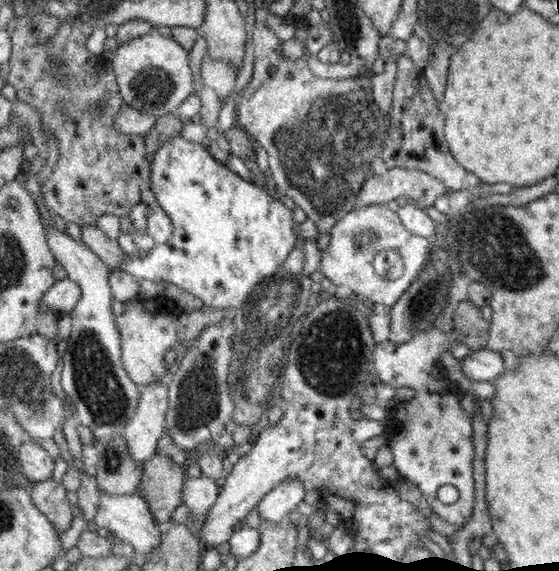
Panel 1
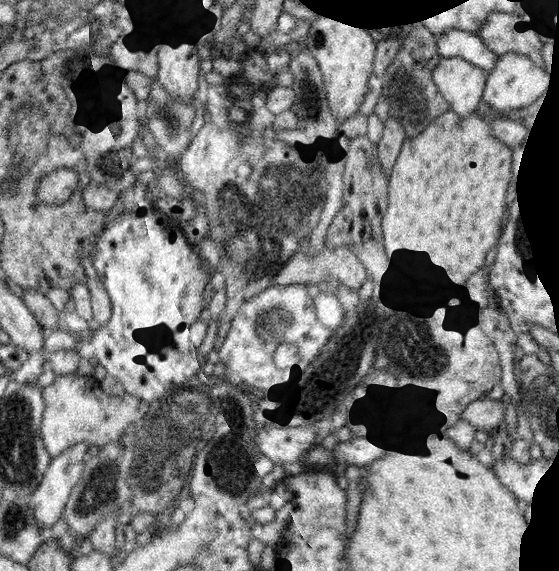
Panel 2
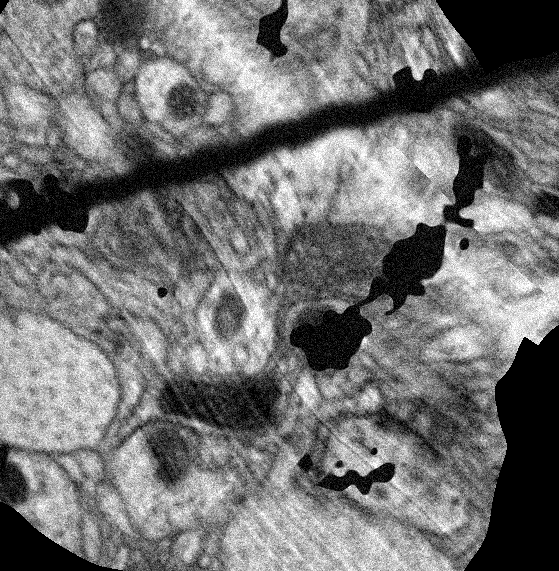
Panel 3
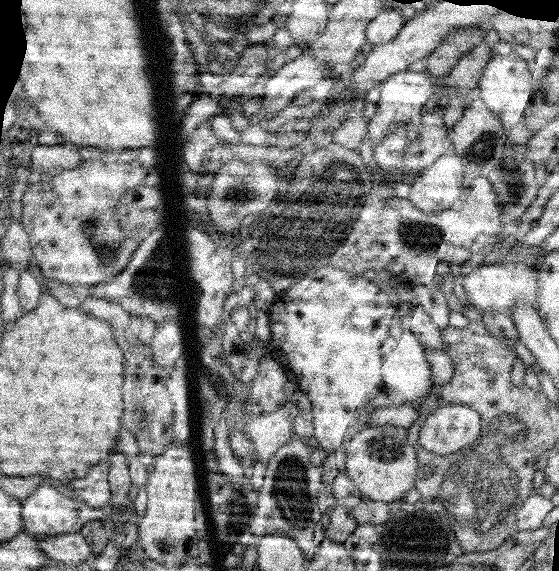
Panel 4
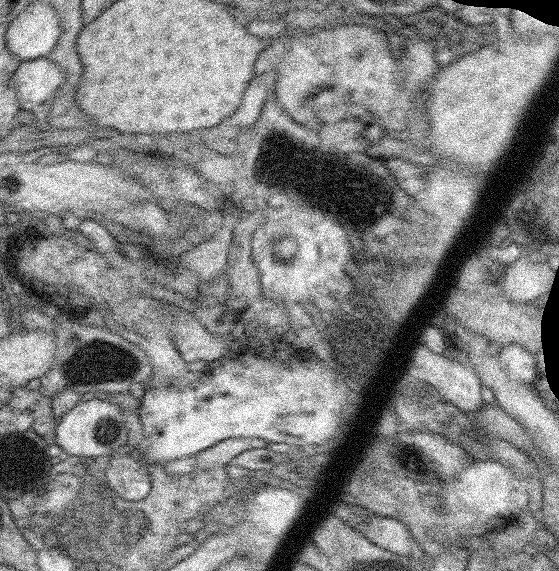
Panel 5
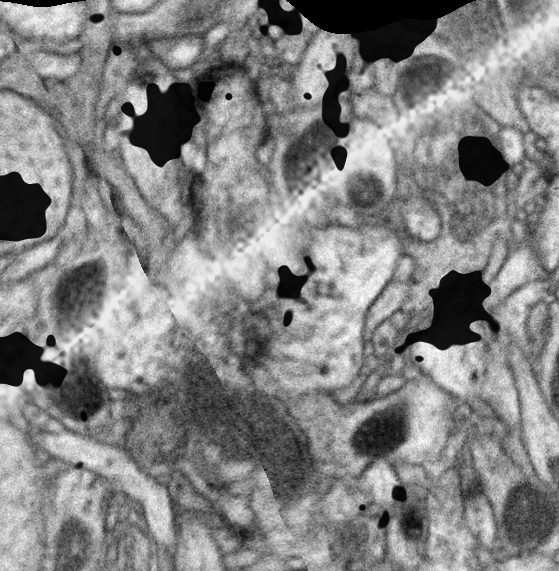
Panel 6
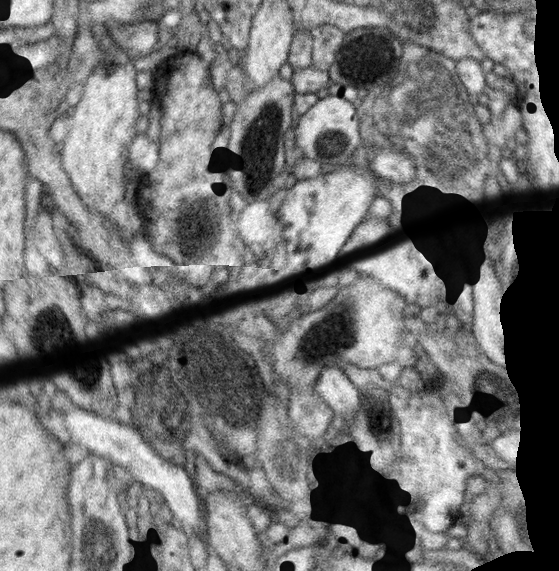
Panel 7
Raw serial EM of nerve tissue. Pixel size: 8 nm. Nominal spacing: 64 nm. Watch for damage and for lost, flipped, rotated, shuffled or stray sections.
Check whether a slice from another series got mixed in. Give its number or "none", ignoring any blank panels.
none

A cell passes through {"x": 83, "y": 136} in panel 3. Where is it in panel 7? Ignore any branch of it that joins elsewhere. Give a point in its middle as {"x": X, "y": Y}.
{"x": 271, "y": 29}

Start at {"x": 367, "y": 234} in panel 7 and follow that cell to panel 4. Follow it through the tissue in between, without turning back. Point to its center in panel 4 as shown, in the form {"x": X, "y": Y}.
{"x": 420, "y": 324}

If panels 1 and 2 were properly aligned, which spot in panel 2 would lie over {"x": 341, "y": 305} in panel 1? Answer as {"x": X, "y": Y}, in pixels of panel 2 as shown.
{"x": 235, "y": 388}

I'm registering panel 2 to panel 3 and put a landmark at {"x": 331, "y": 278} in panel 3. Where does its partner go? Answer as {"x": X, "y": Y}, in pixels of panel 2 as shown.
{"x": 184, "y": 443}

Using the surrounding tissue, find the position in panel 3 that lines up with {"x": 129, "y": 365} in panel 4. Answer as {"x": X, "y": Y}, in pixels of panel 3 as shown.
{"x": 103, "y": 346}

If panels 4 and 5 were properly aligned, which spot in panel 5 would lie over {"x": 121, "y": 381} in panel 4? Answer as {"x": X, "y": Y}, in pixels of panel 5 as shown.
{"x": 186, "y": 128}

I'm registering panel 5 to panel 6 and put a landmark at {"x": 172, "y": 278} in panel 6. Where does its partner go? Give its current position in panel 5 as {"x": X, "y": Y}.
{"x": 225, "y": 247}

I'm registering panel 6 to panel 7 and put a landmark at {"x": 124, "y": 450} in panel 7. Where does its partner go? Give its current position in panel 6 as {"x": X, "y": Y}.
{"x": 113, "y": 466}

